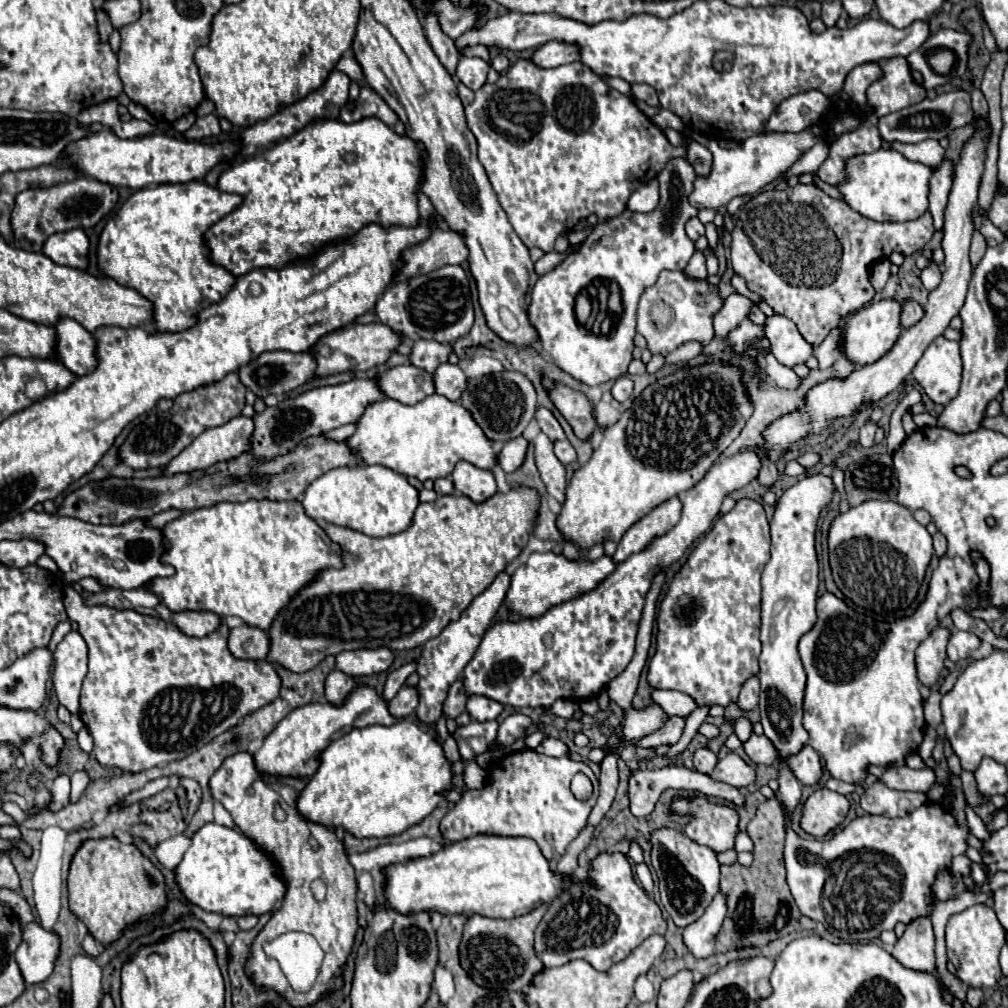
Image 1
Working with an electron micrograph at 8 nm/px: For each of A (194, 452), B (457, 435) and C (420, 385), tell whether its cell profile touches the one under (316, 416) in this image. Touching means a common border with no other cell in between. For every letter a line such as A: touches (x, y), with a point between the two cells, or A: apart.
A: touches (253, 433)
B: touches (368, 406)
C: touches (380, 387)

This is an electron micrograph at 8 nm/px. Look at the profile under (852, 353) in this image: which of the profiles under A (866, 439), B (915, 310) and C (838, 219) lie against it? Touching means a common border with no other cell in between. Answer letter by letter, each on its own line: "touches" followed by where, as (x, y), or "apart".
A: apart
B: touches (899, 314)
C: touches (854, 312)

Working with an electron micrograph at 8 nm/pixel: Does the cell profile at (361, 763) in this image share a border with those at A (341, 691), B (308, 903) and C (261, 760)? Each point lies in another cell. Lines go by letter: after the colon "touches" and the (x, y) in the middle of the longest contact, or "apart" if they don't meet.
A: apart
B: touches (313, 820)
C: touches (345, 734)

